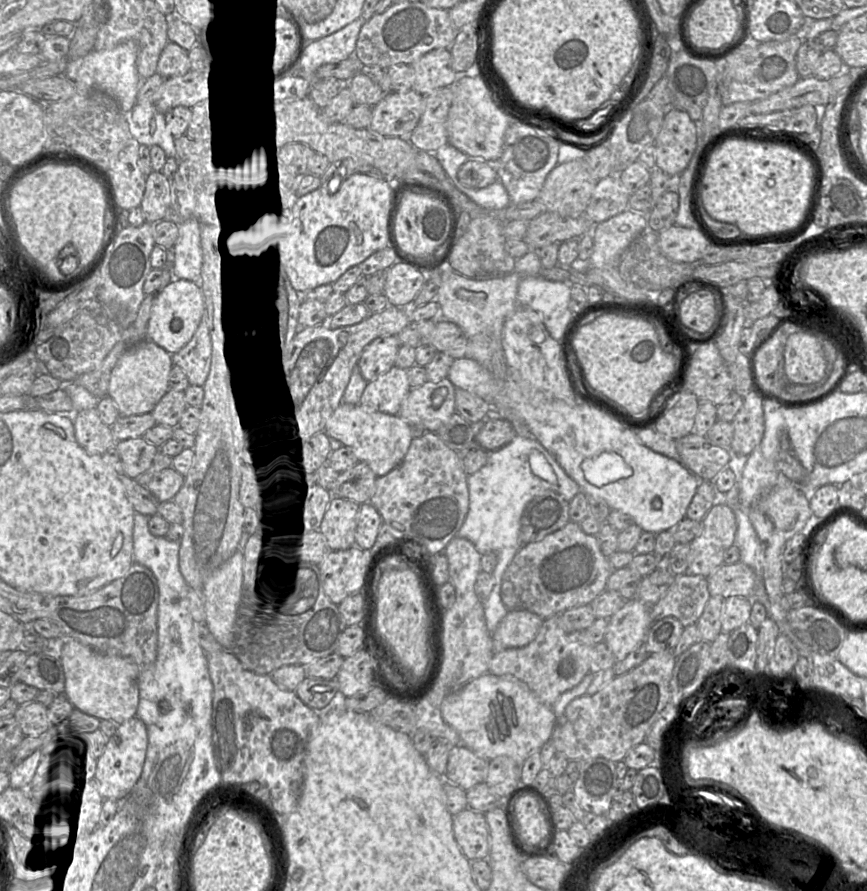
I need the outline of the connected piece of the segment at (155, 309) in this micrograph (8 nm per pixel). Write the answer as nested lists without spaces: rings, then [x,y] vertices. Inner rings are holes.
[[[181,278],[173,279],[153,297],[147,336],[174,355],[192,339],[203,317],[204,309],[204,296],[198,283]]]

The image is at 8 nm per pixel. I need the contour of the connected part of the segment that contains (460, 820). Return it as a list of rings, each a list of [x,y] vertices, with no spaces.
[[[466,808],[453,816],[455,840],[469,860],[486,859],[489,854],[489,828],[485,814]]]

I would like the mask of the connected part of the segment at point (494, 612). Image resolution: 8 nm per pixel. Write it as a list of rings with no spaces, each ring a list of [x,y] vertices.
[[[514,436],[502,451],[488,457],[487,463],[467,477],[469,510],[457,536],[474,544],[481,555],[493,552],[496,567],[491,576],[494,587],[486,600],[482,600],[488,630],[492,633],[508,613],[502,602],[500,589],[502,576],[521,547],[519,542],[520,517],[526,505],[545,493],[558,493],[570,502],[581,492],[579,485],[570,478],[535,438]]]

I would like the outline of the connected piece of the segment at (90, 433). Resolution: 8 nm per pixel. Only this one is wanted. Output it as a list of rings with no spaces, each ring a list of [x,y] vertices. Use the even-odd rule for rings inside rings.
[[[96,408],[78,412],[74,433],[78,444],[91,455],[103,455],[117,443],[111,426],[101,420]]]

